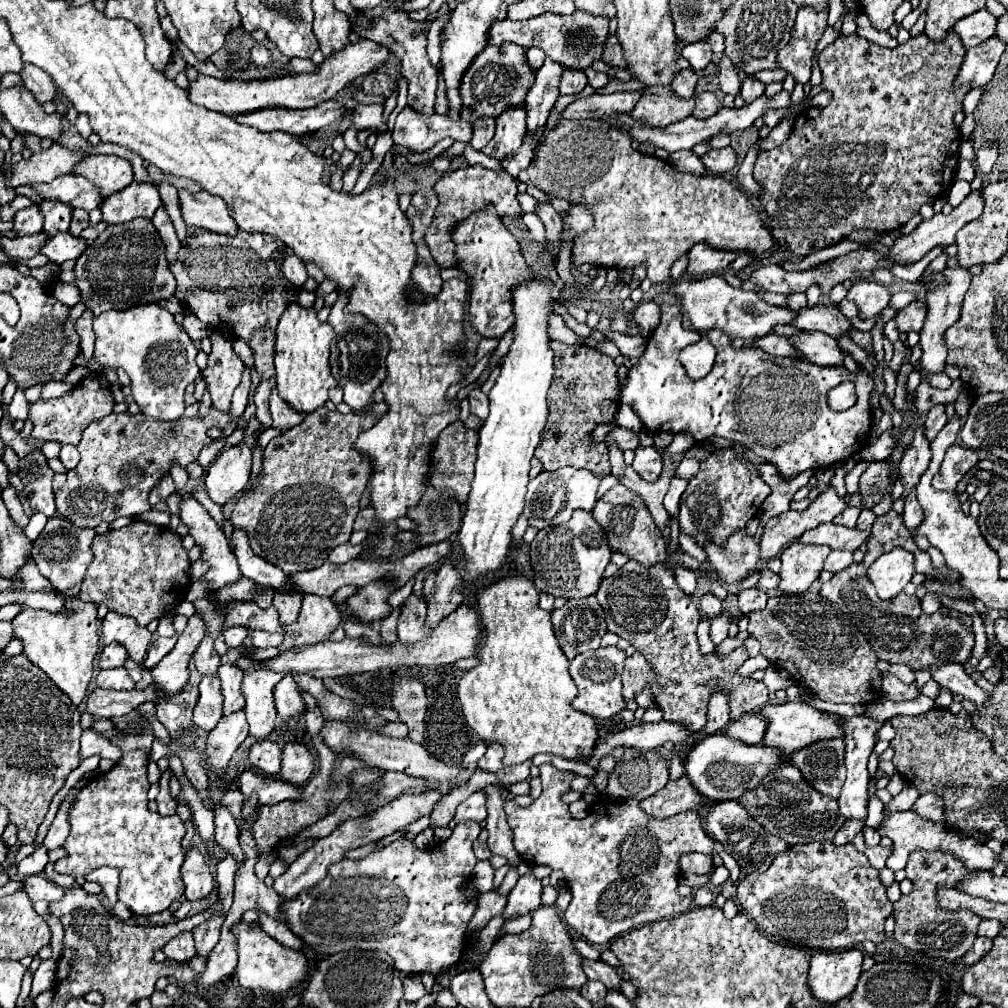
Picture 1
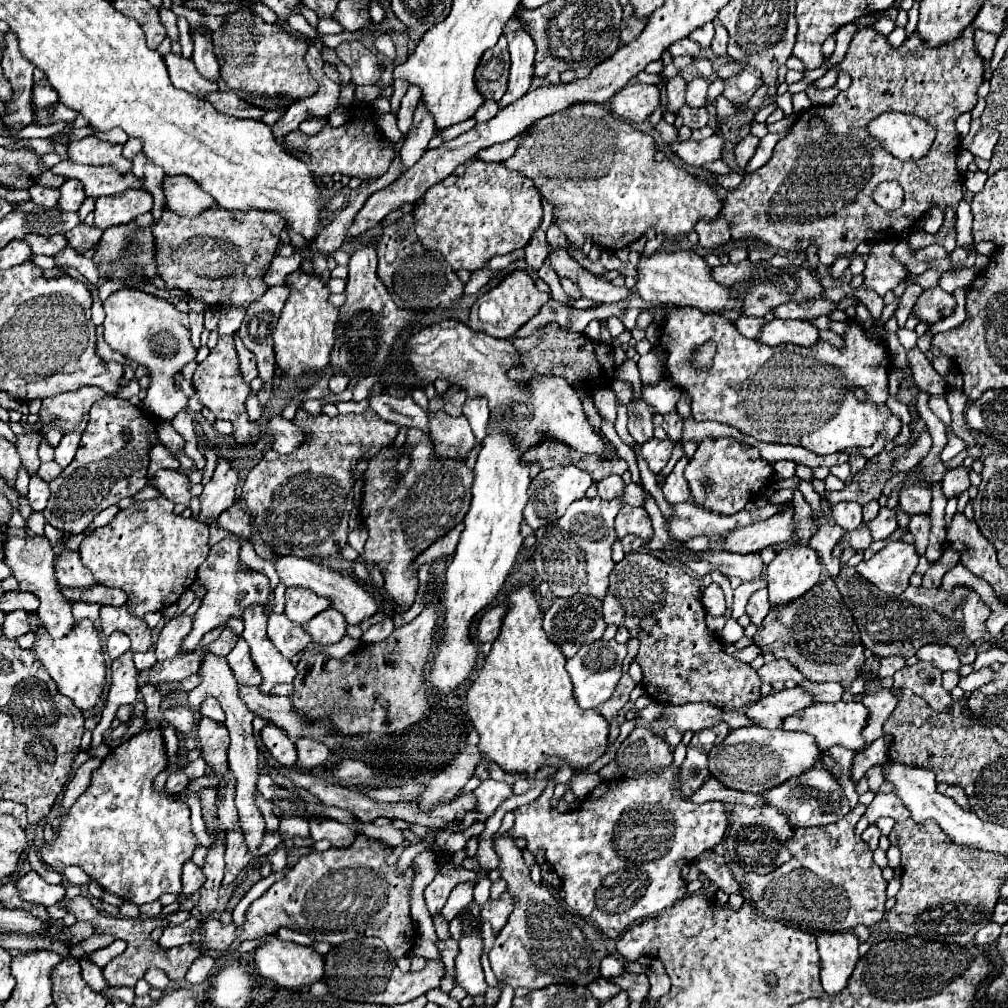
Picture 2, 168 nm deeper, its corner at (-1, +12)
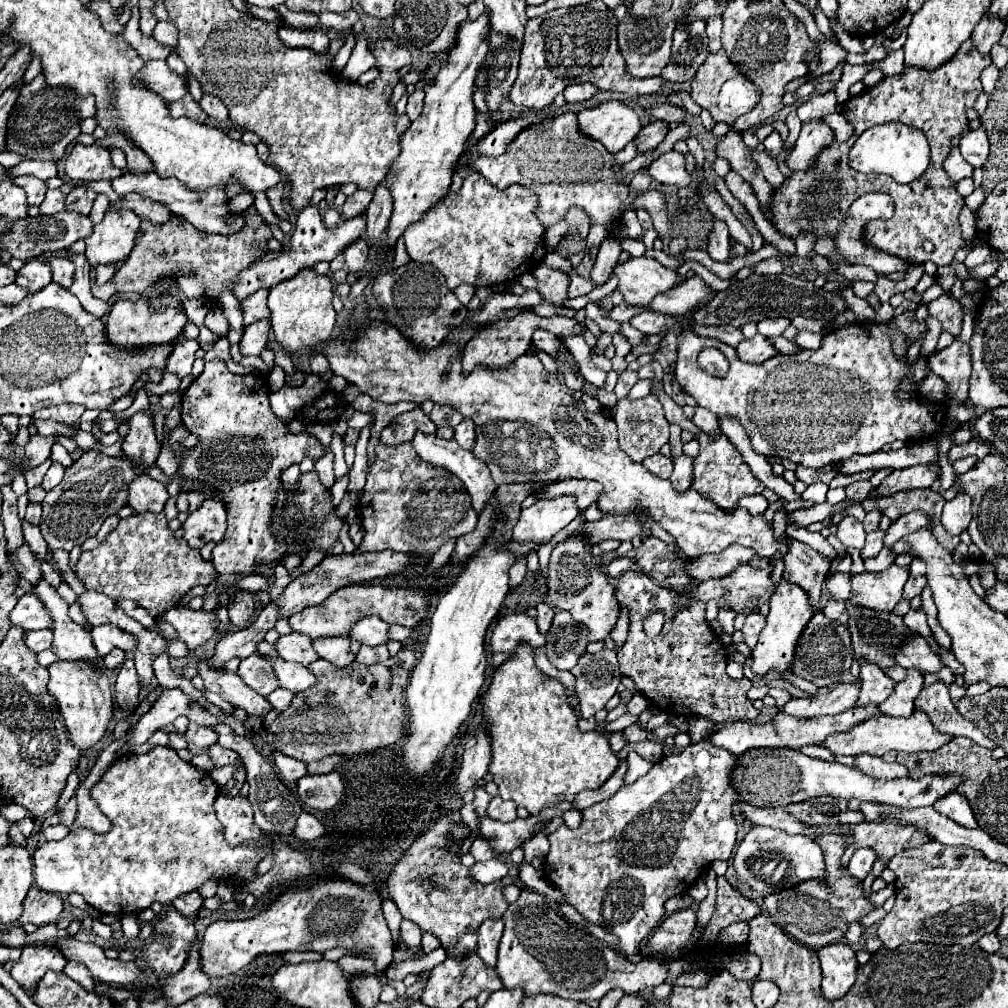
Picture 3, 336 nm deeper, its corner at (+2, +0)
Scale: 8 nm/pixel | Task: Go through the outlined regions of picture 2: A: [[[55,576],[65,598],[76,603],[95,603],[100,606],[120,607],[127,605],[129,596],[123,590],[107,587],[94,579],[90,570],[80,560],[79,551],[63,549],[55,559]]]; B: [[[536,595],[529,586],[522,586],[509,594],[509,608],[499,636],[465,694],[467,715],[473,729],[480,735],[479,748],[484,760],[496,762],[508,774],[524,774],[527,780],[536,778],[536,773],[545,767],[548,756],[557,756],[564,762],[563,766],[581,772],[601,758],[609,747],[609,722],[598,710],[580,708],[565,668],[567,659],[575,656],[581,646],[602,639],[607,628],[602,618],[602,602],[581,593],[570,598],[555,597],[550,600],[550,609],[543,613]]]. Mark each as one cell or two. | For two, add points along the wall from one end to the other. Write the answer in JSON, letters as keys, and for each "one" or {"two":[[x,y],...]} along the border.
{"A":{"two":[[99,583],[86,589],[61,587]]},"B":{"two":[[544,613],[542,616],[542,628],[545,635],[567,658]]}}

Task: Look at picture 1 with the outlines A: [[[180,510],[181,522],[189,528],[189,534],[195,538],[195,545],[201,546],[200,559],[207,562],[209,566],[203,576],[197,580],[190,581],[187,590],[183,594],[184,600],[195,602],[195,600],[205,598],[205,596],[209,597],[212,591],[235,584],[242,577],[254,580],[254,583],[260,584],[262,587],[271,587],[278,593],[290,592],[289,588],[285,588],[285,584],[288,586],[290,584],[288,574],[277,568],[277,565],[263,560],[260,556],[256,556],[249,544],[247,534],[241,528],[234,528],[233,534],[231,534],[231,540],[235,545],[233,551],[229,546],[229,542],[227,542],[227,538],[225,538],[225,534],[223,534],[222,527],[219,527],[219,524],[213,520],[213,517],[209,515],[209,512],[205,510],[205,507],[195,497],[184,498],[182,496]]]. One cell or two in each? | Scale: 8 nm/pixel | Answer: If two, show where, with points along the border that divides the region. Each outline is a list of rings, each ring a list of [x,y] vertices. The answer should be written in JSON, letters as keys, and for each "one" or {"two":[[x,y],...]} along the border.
{"A":{"two":[[234,551],[233,554],[242,576]]}}

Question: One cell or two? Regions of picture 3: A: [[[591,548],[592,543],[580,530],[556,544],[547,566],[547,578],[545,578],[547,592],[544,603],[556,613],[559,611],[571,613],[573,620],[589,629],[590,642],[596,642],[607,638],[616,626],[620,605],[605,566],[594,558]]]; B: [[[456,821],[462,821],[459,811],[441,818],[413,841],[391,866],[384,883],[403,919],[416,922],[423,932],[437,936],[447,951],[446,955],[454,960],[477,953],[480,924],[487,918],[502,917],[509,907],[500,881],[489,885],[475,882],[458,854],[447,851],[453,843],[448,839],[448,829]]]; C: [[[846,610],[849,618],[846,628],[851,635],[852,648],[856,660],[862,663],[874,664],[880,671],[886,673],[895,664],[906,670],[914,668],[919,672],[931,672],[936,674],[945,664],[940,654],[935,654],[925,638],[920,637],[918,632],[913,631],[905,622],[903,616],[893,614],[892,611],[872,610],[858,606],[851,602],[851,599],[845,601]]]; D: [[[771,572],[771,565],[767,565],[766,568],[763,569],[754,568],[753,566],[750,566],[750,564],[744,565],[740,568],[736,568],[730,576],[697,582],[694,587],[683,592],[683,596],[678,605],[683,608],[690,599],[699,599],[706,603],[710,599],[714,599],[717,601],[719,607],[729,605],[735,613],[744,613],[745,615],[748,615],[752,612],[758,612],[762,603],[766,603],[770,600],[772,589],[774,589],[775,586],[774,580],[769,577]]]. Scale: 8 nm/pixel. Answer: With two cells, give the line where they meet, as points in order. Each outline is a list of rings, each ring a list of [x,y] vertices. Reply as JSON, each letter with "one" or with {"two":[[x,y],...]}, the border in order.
{"A":"one","B":"one","C":{"two":[[919,637],[916,636],[909,639],[894,654],[894,659],[897,663]]},"D":"one"}

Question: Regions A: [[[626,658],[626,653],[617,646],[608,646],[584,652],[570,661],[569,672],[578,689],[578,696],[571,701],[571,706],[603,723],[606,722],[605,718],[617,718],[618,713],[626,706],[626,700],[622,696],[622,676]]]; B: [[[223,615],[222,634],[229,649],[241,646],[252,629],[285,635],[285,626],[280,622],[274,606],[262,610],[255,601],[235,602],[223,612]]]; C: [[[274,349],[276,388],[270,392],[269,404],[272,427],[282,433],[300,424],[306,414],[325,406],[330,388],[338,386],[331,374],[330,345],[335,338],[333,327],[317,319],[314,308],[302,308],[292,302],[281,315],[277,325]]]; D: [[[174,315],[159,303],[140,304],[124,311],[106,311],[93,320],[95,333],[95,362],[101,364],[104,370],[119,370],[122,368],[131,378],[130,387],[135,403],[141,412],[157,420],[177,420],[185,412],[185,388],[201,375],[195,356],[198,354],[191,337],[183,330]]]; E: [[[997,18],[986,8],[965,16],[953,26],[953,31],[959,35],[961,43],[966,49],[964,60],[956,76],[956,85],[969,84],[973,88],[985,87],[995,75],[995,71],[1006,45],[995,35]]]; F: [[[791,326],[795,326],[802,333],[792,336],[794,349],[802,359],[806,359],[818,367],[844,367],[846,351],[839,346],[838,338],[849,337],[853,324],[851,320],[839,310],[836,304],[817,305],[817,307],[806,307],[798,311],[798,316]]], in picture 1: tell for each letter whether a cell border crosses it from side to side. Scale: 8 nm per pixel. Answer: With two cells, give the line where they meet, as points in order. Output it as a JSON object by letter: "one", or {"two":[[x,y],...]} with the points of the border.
{"A":"one","B":{"two":[[224,629],[237,624],[239,626],[246,626],[250,630]]},"C":{"two":[[276,388],[278,395],[289,406],[305,414]]},"D":"one","E":{"two":[[994,35],[980,42],[966,49]]},"F":{"two":[[802,332],[823,331],[837,339]]}}

